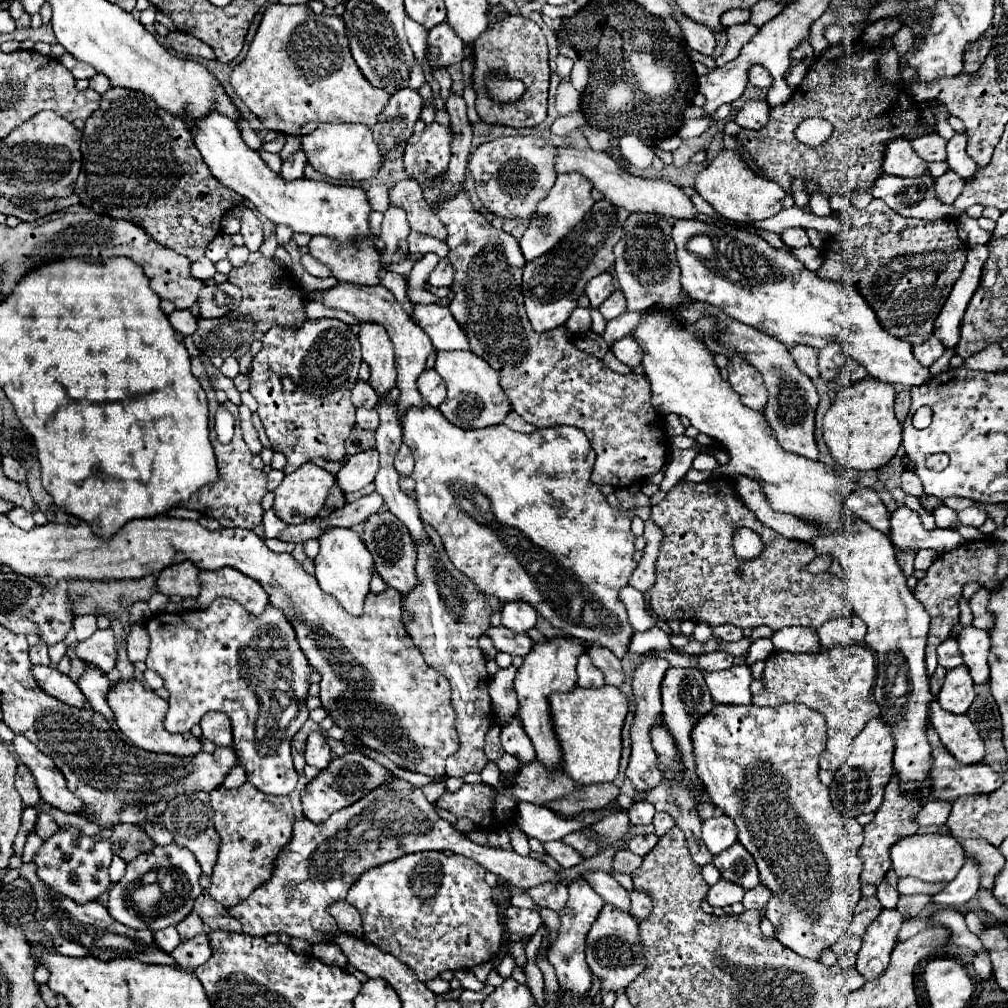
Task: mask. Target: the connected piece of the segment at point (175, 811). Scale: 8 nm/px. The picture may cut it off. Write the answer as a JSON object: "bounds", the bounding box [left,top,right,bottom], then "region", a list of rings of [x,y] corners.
{"bounds":[163,793,219,877],"region":[[[191,793],[191,795],[177,795],[169,801],[167,811],[163,813],[163,823],[167,831],[173,835],[175,843],[187,847],[191,853],[195,853],[203,873],[211,877],[211,871],[215,867],[215,859],[219,853],[219,833],[213,825],[213,811],[209,803],[209,793]]]}

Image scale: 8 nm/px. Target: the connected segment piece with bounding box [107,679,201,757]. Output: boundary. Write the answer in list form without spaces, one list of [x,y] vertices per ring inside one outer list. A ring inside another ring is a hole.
[[[137,679],[129,681],[117,681],[115,685],[109,687],[109,697],[107,703],[115,715],[115,723],[125,733],[133,745],[145,751],[155,751],[155,753],[171,753],[179,757],[189,757],[201,753],[201,741],[193,737],[191,733],[183,735],[173,735],[165,731],[163,727],[163,717],[167,713],[167,701],[163,701],[155,691],[147,691]]]

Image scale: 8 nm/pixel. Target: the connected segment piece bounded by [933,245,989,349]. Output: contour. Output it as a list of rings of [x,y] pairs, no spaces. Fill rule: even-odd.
[[[973,245],[967,251],[967,263],[963,269],[963,275],[959,283],[953,285],[953,291],[943,305],[939,317],[935,319],[935,331],[933,335],[943,343],[945,349],[955,349],[959,343],[959,325],[965,315],[965,309],[979,285],[981,277],[981,267],[989,257],[987,245]]]

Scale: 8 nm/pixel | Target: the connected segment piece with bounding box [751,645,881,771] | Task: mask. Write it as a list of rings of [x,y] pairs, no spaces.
[[[847,645],[847,647],[833,647],[833,649],[821,649],[819,653],[783,653],[773,651],[765,659],[765,671],[763,671],[763,691],[759,695],[753,695],[753,705],[767,707],[767,705],[783,705],[783,703],[803,703],[811,709],[817,709],[825,721],[827,721],[827,747],[821,755],[819,767],[827,771],[837,771],[851,753],[851,741],[863,731],[863,727],[873,719],[879,717],[879,705],[871,697],[873,685],[877,677],[875,667],[875,653],[869,651],[865,645]]]

